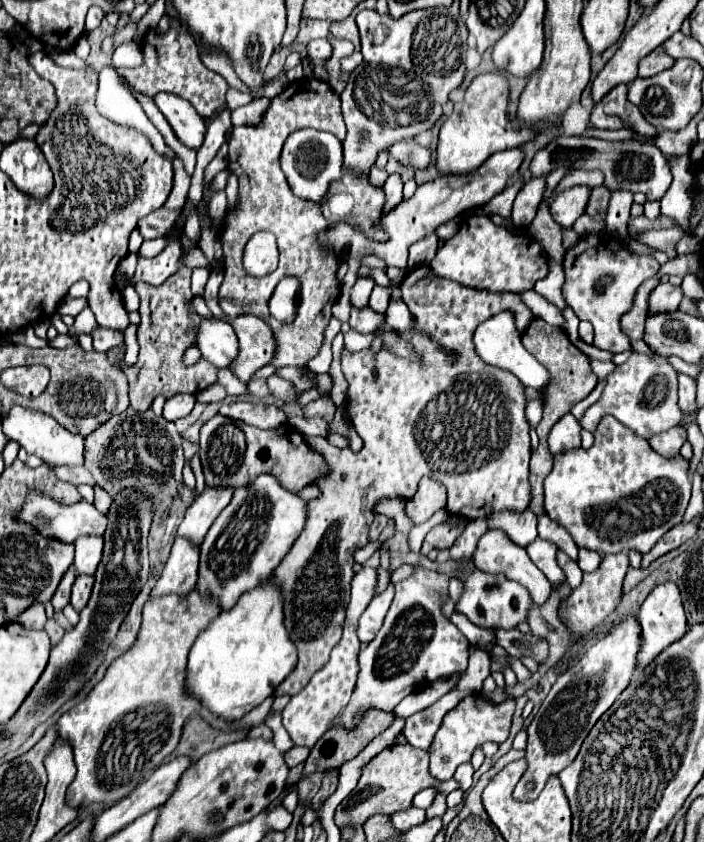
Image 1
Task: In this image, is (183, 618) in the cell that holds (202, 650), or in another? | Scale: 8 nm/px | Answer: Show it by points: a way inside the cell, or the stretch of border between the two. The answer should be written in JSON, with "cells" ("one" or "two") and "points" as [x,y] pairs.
{"cells":"two","points":[[199,706],[192,699],[189,699],[188,695],[185,695],[185,673],[187,672],[188,656],[196,638],[221,612]]}

